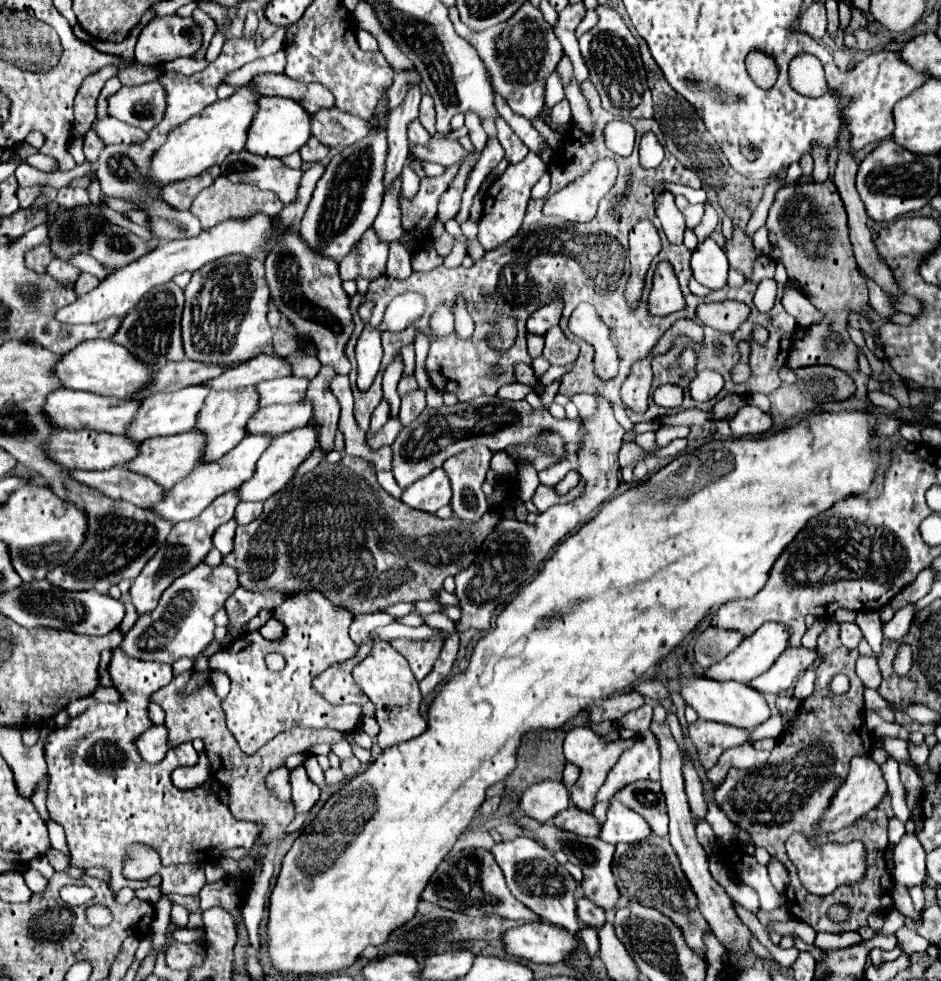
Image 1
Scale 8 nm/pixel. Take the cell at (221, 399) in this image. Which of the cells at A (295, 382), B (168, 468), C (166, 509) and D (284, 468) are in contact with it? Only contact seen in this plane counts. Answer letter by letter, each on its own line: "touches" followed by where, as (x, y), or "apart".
A: touches (259, 396)
B: touches (205, 441)
C: touches (226, 452)
D: apart

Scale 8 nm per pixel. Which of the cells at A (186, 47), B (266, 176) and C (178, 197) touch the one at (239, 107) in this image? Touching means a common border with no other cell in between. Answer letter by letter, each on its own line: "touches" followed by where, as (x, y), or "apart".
A: apart
B: touches (230, 154)
C: touches (190, 176)

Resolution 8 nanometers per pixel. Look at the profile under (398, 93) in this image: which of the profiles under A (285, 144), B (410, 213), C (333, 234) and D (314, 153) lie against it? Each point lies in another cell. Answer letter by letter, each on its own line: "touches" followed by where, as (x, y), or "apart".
A: apart
B: apart
C: touches (388, 101)
D: apart

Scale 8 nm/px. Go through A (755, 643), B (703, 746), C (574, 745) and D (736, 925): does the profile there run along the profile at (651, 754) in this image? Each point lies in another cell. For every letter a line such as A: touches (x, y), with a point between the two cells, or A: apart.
A: apart
B: apart
C: touches (613, 766)
D: touches (659, 751)

